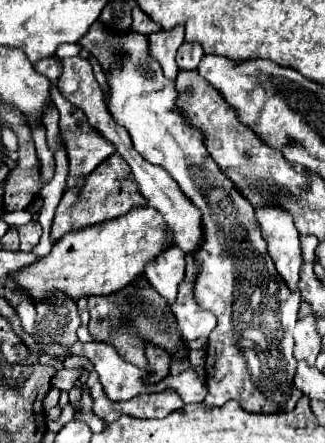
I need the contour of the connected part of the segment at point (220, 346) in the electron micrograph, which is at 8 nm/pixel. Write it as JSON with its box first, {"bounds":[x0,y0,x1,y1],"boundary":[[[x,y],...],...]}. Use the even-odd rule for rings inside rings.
{"bounds":[77,20,303,414],"boundary":[[[97,20],[77,44],[81,44],[79,54],[81,58],[93,56],[99,60],[109,84],[109,98],[105,100],[105,104],[111,116],[129,130],[129,136],[137,152],[141,152],[141,156],[145,156],[145,160],[149,160],[151,164],[163,166],[179,184],[179,188],[185,192],[185,196],[189,196],[189,200],[193,200],[193,204],[203,212],[205,240],[201,250],[193,254],[195,260],[199,260],[203,266],[195,282],[195,296],[197,302],[205,310],[211,310],[219,320],[207,344],[205,372],[209,392],[205,404],[221,406],[227,400],[237,400],[241,408],[245,408],[245,412],[253,414],[291,412],[299,402],[299,398],[303,396],[295,388],[295,384],[289,382],[293,380],[297,366],[297,360],[293,358],[293,326],[297,322],[301,294],[297,290],[295,292],[289,290],[285,280],[281,280],[279,272],[275,270],[275,264],[267,254],[267,244],[261,236],[261,230],[257,228],[257,218],[251,202],[237,190],[237,186],[223,174],[223,170],[209,156],[201,132],[183,118],[181,110],[177,108],[175,80],[167,80],[163,76],[159,62],[149,54],[149,40],[145,34],[137,34],[133,30],[119,34],[109,30],[103,22]],[[247,358],[257,358],[257,362],[261,362],[261,370],[251,374]]]}

